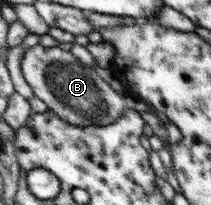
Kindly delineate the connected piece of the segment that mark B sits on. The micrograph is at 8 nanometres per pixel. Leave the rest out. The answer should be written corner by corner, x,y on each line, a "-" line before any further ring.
39,44
25,50
20,61
20,71
24,80
32,89
32,95
38,97
48,110
55,112
67,123
79,127
103,127
117,121
127,108
138,112
151,111
158,119
165,119
160,111
128,95
117,94
105,81
95,74
91,66
85,66
71,52
58,46
41,47

